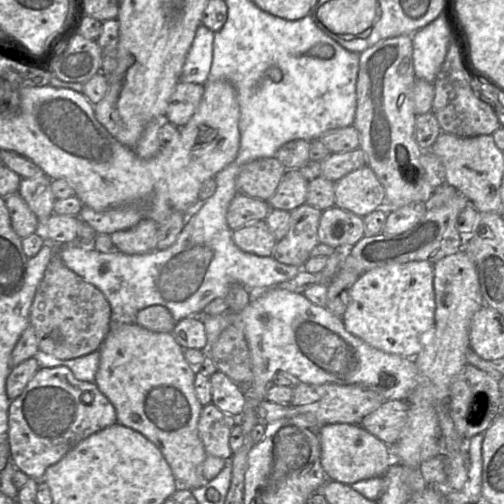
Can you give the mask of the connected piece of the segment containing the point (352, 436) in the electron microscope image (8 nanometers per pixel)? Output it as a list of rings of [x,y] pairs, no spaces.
[[[324,424],[320,429],[321,465],[328,480],[352,485],[363,479],[382,477],[393,462],[391,447],[361,425]]]

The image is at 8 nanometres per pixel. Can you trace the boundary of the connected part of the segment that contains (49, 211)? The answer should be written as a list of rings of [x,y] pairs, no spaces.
[[[46,175],[22,179],[18,193],[40,222],[53,214],[55,197],[51,189],[52,180]]]

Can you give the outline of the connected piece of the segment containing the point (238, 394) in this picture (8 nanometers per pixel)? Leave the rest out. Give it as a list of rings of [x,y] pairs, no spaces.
[[[217,370],[210,376],[212,386],[212,401],[221,411],[239,418],[247,402],[241,387],[226,374]]]

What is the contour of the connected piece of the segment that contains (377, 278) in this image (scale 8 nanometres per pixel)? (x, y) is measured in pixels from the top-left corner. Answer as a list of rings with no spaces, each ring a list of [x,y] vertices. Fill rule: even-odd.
[[[427,261],[390,264],[359,276],[342,317],[345,329],[386,353],[414,359],[435,330],[434,267]]]

